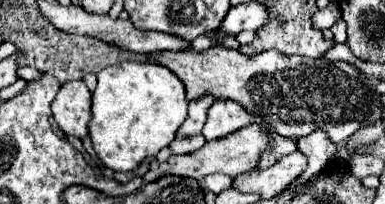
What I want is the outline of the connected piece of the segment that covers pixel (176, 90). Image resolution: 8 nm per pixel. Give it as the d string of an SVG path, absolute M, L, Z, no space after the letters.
M124 61L108 65L98 73L98 87L92 93L92 121L90 139L102 163L114 171L132 171L144 157L154 157L160 149L174 141L174 133L184 123L188 111L188 99L184 83L164 65Z

